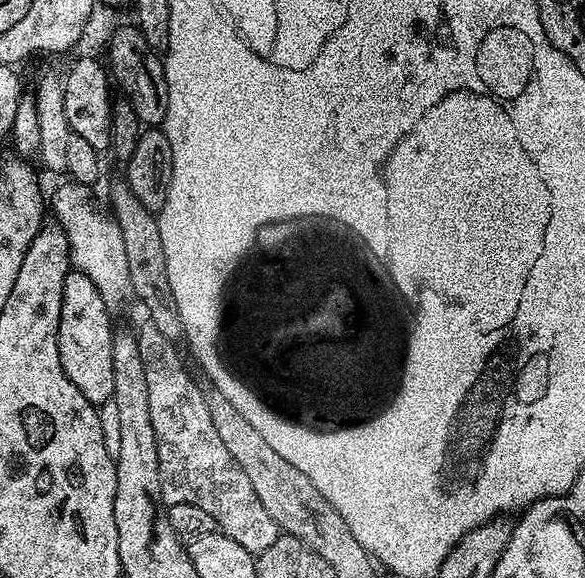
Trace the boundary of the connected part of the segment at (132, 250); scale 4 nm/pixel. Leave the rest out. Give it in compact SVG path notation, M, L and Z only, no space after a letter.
M118 182L109 188L109 204L113 207L111 218L123 234L123 246L127 249L127 266L131 269L131 284L134 297L145 307L148 323L159 326L163 338L174 342L184 341L187 329L181 317L181 310L173 293L173 280L167 278L167 258L163 254L163 238L159 238L157 217L135 194L128 184Z

